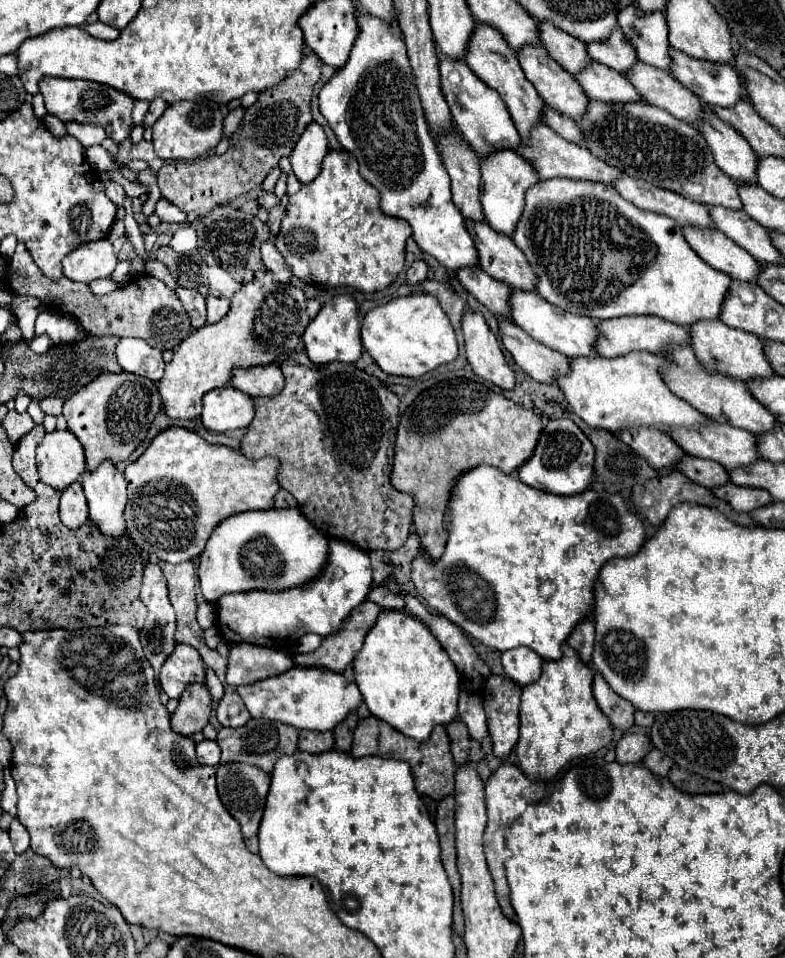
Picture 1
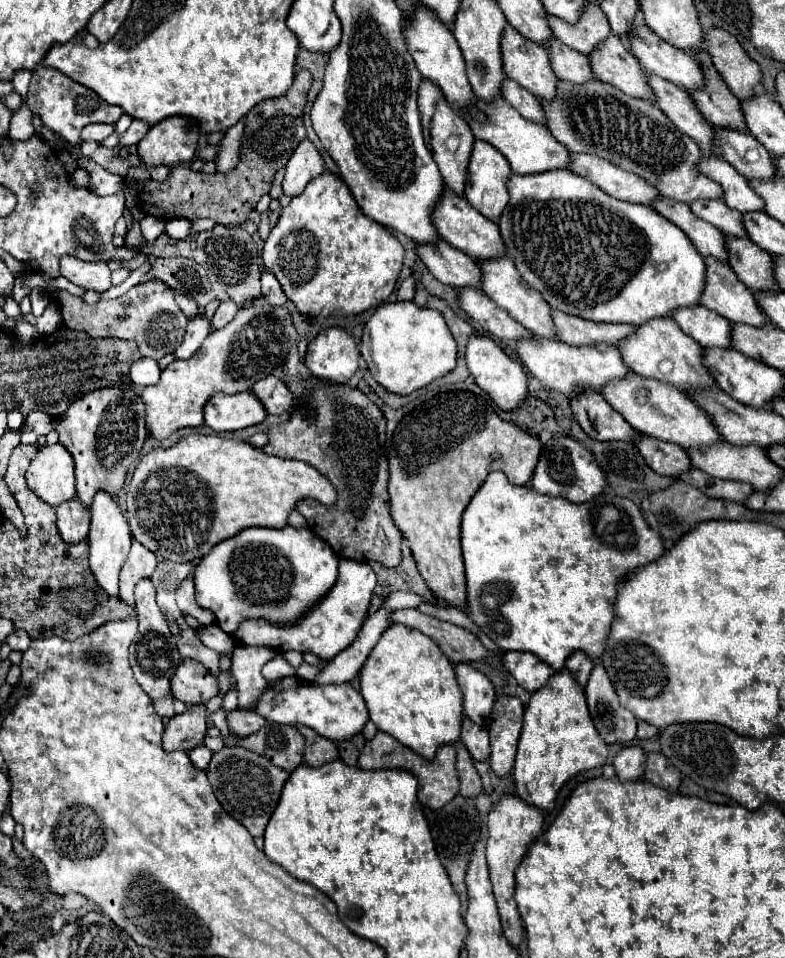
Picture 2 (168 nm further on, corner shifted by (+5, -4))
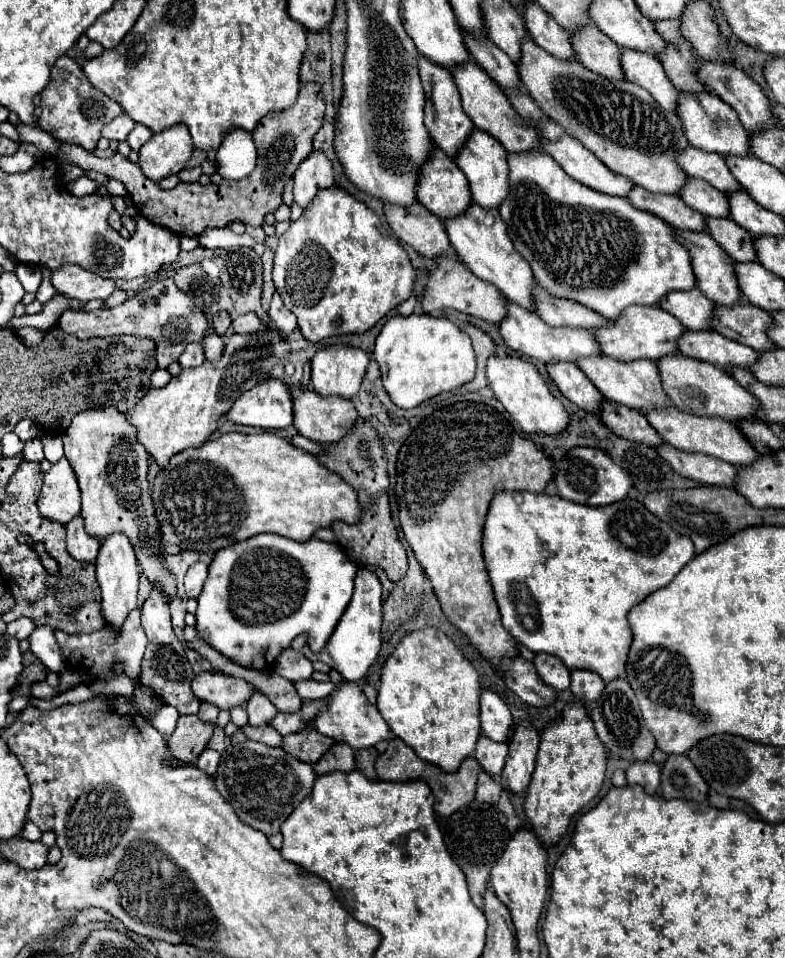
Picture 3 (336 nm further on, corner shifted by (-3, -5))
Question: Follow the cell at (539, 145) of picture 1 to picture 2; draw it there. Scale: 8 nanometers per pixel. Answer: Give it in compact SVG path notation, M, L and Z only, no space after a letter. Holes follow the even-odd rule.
M478 100L478 108L484 110L488 114L488 122L478 124L478 122L470 122L472 134L476 140L484 140L488 144L492 144L494 148L498 148L506 160L510 162L510 168L514 174L520 176L530 176L530 174L542 174L548 170L570 170L570 156L572 152L560 144L546 126L534 126L534 122L526 122L526 118L522 118L506 100L496 100L492 104L486 104L482 100Z

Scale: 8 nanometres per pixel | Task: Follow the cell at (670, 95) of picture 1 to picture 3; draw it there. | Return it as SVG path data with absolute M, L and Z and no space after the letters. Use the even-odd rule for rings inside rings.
M594 25L578 27L578 31L570 35L570 43L576 51L578 61L586 69L600 73L608 79L624 79L620 71L618 45L610 37L602 35L602 31L598 31Z

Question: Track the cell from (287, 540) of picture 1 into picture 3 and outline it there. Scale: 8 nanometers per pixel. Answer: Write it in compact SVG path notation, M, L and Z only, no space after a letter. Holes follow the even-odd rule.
M256 535L254 539L246 539L246 543L234 543L234 547L218 551L210 563L210 573L196 609L198 637L212 645L230 663L254 671L272 669L278 655L290 647L296 635L302 633L310 637L310 649L320 653L352 599L356 571L358 567L336 543L320 539L294 543L292 539L282 539L278 535Z

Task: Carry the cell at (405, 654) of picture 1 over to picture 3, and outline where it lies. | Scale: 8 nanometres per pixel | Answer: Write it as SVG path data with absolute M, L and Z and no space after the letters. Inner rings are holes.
M420 629L402 637L394 653L388 657L378 689L378 711L390 725L392 733L406 745L414 747L420 759L438 765L446 773L458 771L460 763L476 749L476 741L482 735L480 729L480 677L474 665L462 655L456 643L440 629Z

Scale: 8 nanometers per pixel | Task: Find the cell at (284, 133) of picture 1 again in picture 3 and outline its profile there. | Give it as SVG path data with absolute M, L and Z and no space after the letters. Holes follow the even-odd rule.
M308 83L300 89L300 95L290 109L282 113L264 115L262 123L258 123L258 127L254 129L252 139L258 151L256 169L246 179L222 181L220 185L180 183L174 189L162 189L154 181L146 179L140 167L136 169L136 163L128 161L120 153L114 153L108 159L100 159L78 145L62 143L58 157L62 163L74 163L82 169L92 169L104 173L106 177L122 181L136 209L154 225L166 227L182 237L198 237L206 229L226 227L232 221L242 221L244 225L264 225L264 217L268 213L274 213L282 205L282 191L286 181L294 175L296 167L312 153L312 137L322 127L322 121L324 121L322 89L316 83Z

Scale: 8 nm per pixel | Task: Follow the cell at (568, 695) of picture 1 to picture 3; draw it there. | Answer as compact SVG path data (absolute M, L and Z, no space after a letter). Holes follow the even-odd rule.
M574 703L566 705L562 721L552 723L540 735L536 769L526 793L524 811L542 845L556 845L570 827L572 815L592 801L606 779L606 747L598 739L588 711Z

